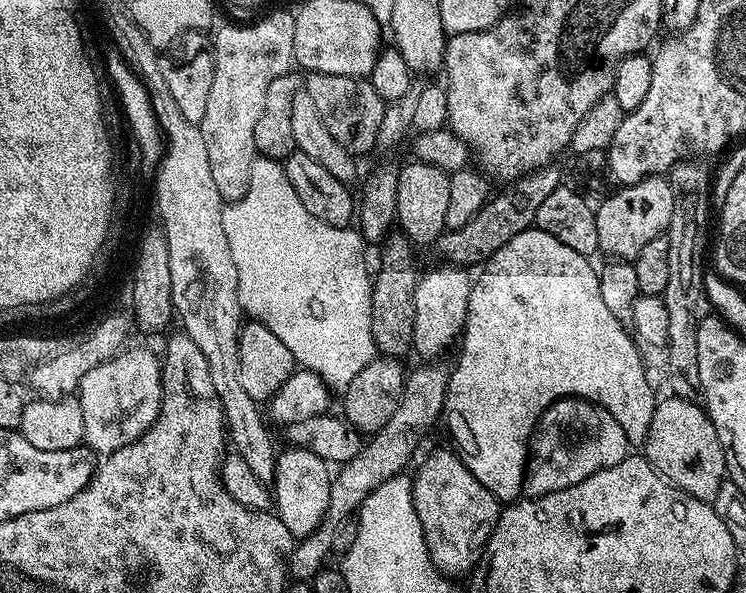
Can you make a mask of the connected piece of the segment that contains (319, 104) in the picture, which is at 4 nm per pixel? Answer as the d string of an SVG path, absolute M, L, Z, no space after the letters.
M308 72L302 88L310 94L322 122L326 122L326 130L330 130L330 134L334 134L334 138L342 142L347 152L361 154L360 152L373 151L376 148L376 139L378 130L382 126L386 101L374 90L371 79L325 72Z

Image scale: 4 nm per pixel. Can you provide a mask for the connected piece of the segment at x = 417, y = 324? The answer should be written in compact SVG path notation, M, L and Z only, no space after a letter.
M443 266L444 268L432 268L428 273L421 275L416 281L416 293L414 294L414 338L412 339L412 347L415 355L424 357L420 358L440 358L444 351L451 346L452 343L457 343L458 337L461 335L462 329L468 321L468 303L470 302L470 294L472 293L472 285L474 283L473 277L468 277L463 267L460 266Z

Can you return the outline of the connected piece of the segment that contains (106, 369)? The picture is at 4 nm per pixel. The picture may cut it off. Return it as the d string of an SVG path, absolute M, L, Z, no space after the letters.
M131 348L88 370L77 388L83 414L83 441L100 456L112 455L140 439L159 419L163 402L161 359L146 348Z

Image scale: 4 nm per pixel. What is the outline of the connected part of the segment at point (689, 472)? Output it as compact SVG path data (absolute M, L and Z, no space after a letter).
M679 398L667 399L661 399L656 405L648 438L642 445L643 455L673 488L695 500L715 501L726 479L724 467L730 464L722 442L718 442L718 434L708 413L699 403Z

